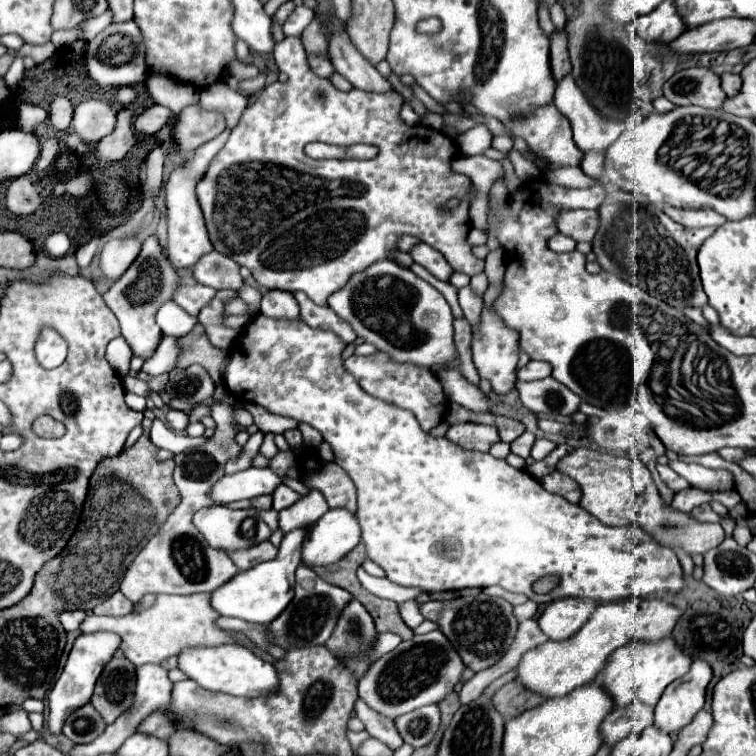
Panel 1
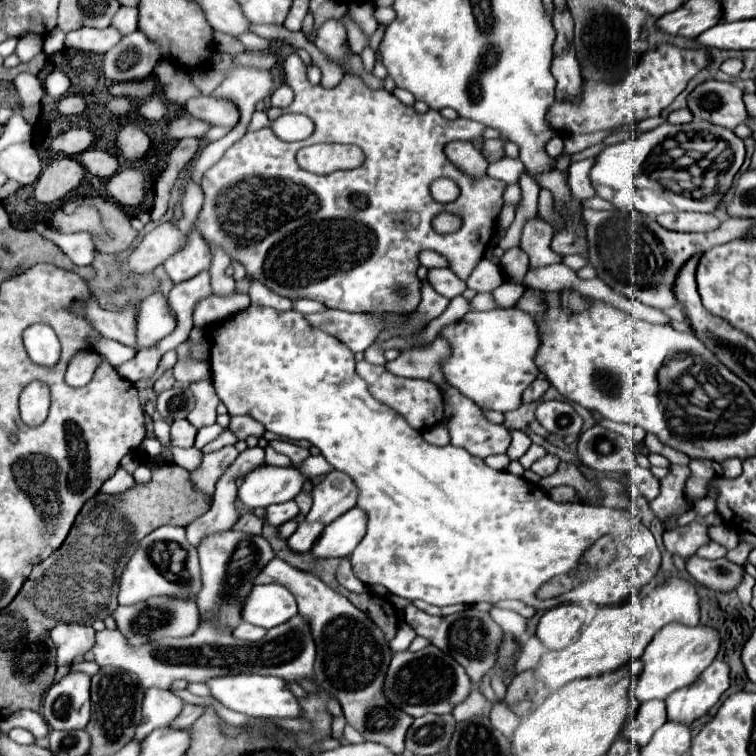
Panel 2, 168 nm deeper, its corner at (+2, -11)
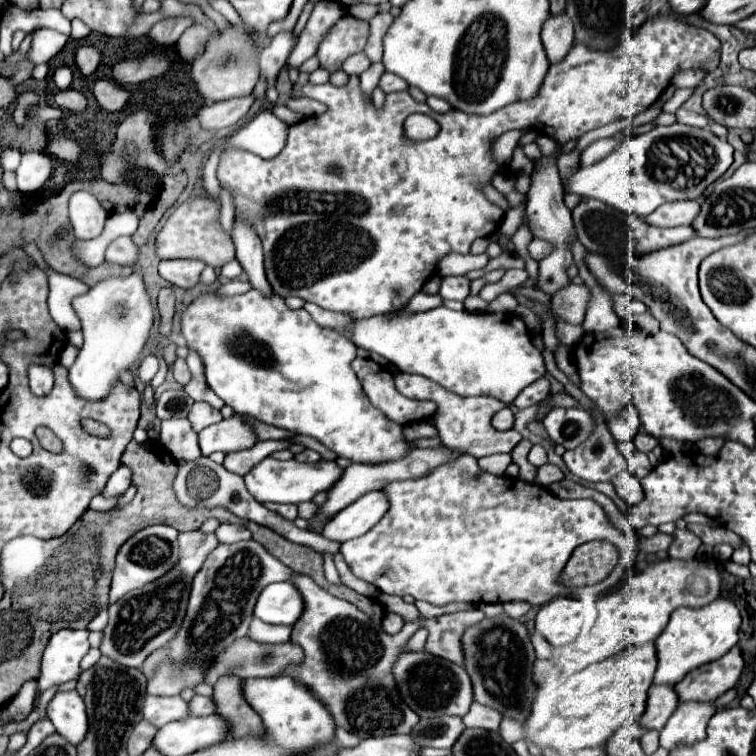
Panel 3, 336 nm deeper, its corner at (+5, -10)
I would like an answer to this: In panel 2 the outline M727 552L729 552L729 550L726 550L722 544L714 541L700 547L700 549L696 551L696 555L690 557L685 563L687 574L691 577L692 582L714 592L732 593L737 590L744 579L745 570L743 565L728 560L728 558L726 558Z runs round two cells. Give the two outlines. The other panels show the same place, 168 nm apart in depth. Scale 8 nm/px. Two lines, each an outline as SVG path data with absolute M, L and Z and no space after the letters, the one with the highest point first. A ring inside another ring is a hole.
M711 541L710 543L700 547L700 549L696 551L696 555L707 560L716 560L726 556L727 552L729 552L729 550L726 550L722 544Z
M695 555L685 564L692 582L714 592L734 592L740 587L745 576L743 565L728 560L726 556L707 560Z

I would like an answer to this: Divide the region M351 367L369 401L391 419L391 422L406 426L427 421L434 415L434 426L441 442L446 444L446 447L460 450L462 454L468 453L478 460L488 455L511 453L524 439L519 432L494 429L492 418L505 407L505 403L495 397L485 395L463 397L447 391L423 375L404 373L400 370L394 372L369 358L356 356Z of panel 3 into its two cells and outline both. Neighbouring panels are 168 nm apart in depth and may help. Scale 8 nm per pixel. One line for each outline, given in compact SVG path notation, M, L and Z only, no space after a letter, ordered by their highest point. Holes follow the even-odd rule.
M359 356L353 360L351 367L369 401L391 422L406 426L427 421L434 415L436 404L432 401L411 399L397 391L391 369Z
M400 370L392 371L392 377L395 388L405 397L428 400L436 404L434 426L437 428L439 439L446 447L458 449L462 454L468 453L478 460L488 455L511 453L524 439L519 432L494 429L492 418L505 407L505 403L495 397L485 395L463 397L447 391L423 375L404 373Z

